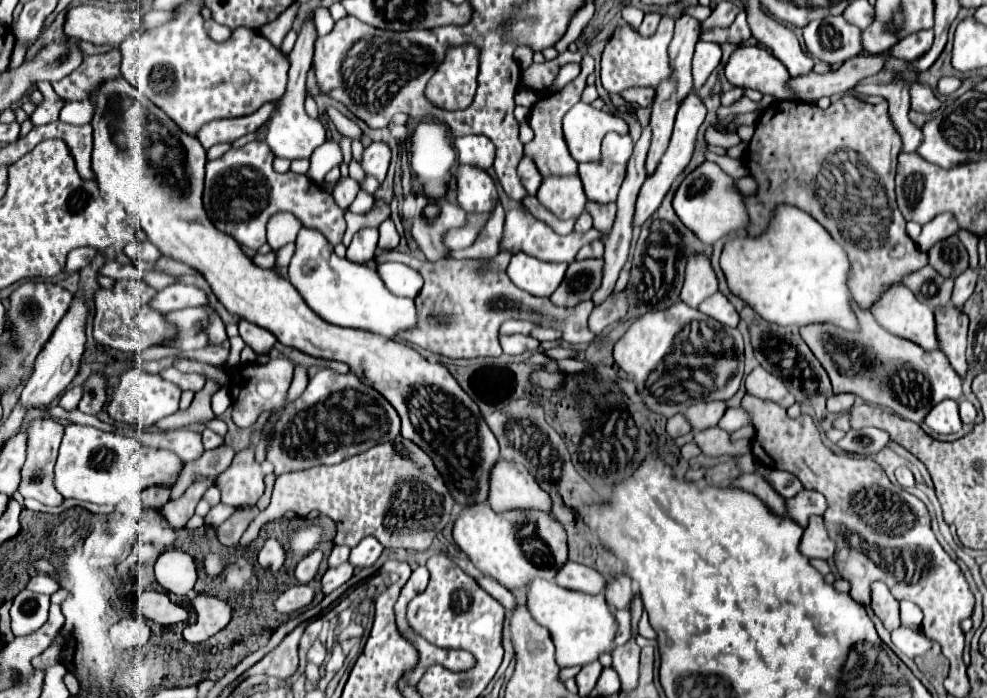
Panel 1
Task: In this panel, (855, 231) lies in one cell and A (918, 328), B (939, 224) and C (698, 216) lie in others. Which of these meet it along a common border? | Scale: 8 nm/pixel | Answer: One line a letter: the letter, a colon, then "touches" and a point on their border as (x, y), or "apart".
A: touches (884, 293)
B: touches (919, 248)
C: touches (747, 213)

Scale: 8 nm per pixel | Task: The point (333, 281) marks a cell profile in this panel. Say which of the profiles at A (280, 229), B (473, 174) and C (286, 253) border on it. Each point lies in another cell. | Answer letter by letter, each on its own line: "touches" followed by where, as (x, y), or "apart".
A: touches (297, 235)
B: apart
C: touches (292, 257)

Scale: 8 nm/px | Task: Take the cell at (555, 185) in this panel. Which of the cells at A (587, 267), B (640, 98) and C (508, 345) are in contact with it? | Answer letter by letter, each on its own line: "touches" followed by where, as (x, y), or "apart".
A: apart
B: apart
C: apart

